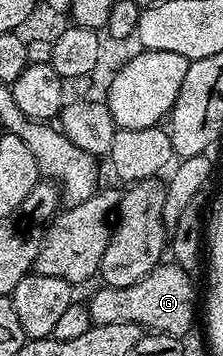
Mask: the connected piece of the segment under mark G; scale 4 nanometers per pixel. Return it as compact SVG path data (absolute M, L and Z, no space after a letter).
M162 264L154 268L147 276L143 276L143 280L139 280L127 288L102 285L101 290L95 291L93 299L88 299L87 302L92 325L102 326L103 324L127 324L130 322L149 332L185 336L185 333L193 326L193 313L196 310L198 313L199 310L199 302L196 302L197 294L193 291L193 282L189 278L192 278L190 271L184 270L181 266Z

